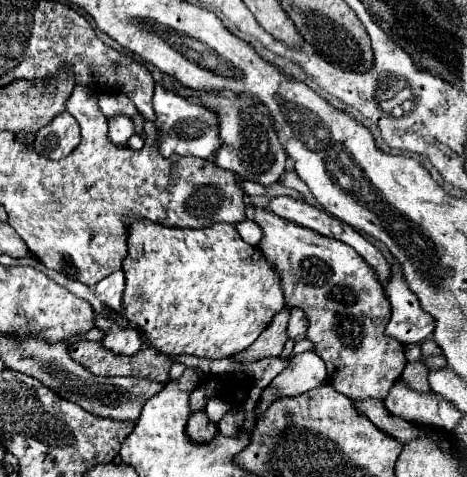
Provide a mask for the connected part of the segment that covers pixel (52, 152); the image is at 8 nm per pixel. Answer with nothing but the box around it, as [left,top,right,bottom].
[34,113,80,161]

